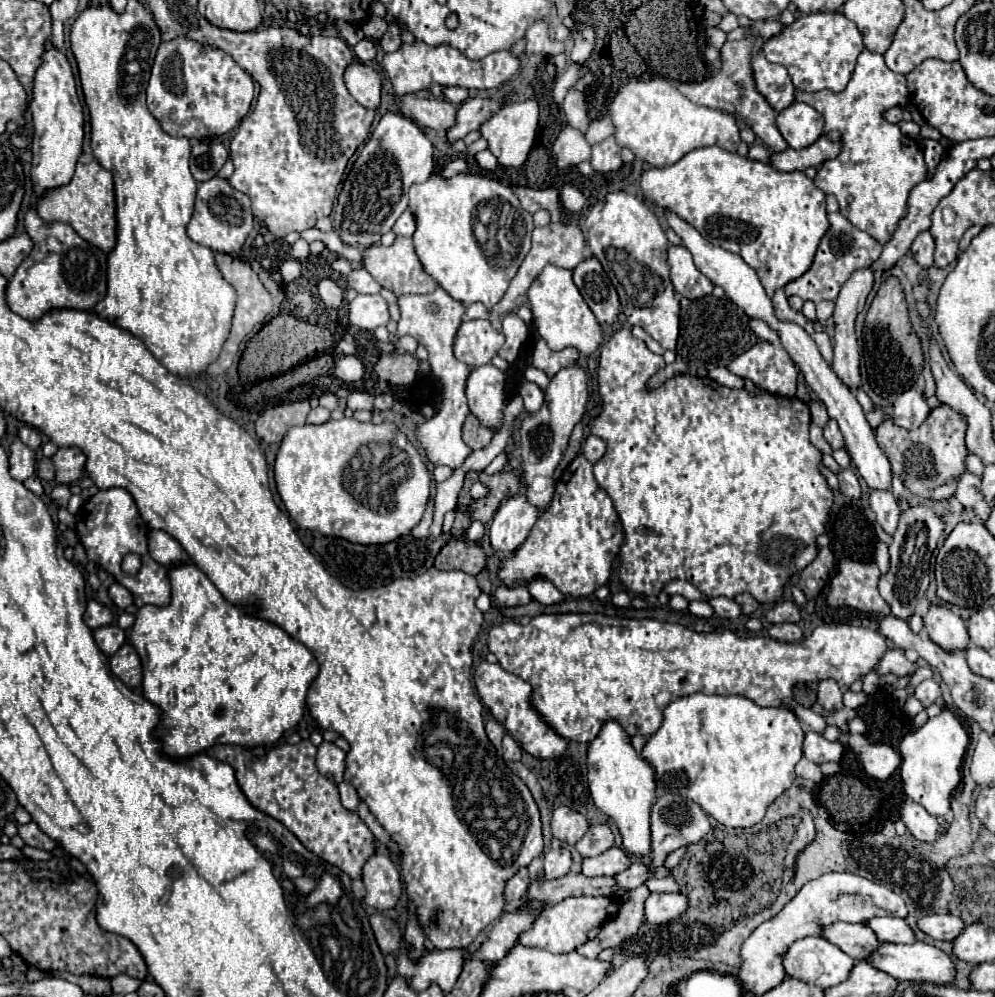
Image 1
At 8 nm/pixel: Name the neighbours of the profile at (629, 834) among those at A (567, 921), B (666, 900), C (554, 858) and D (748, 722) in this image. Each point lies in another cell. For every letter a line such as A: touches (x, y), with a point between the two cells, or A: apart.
A: apart
B: apart
C: apart
D: touches (653, 768)

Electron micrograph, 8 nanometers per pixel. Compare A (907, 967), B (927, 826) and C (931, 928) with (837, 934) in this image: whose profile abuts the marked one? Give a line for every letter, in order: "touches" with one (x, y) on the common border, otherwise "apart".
A: touches (875, 951)
B: apart
C: apart

